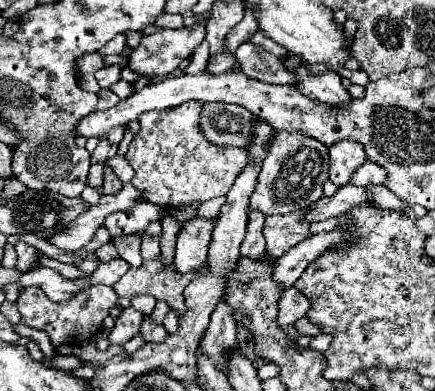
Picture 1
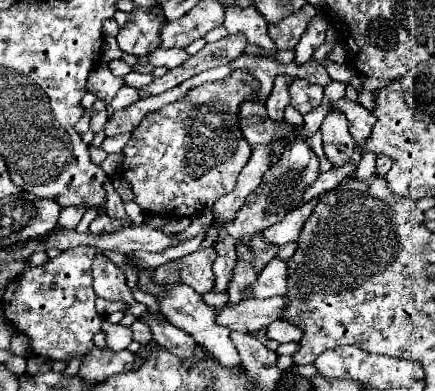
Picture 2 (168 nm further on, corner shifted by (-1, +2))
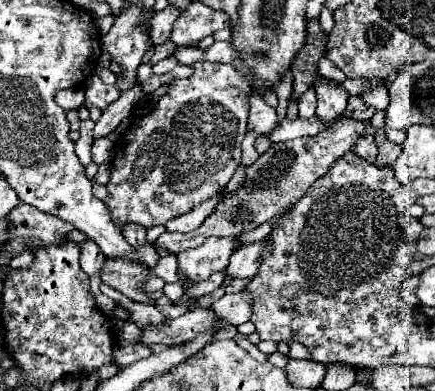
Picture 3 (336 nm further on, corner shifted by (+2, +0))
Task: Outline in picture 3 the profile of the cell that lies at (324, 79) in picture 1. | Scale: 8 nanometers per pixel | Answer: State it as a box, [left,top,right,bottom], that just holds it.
[353,120,377,164]

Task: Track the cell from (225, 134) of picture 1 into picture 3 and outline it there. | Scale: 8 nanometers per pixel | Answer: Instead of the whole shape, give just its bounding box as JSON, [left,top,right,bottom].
[265,116,325,142]

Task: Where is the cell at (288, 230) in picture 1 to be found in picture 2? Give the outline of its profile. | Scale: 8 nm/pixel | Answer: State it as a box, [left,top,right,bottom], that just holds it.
[250,234,278,272]

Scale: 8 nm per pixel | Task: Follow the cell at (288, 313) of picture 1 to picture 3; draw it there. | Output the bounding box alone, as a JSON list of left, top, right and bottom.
[141,308,223,344]

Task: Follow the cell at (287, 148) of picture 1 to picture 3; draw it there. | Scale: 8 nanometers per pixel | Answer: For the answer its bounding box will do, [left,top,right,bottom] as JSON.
[177,236,237,282]

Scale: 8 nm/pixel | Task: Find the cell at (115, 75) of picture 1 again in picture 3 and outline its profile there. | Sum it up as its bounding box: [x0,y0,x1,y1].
[83,74,121,110]

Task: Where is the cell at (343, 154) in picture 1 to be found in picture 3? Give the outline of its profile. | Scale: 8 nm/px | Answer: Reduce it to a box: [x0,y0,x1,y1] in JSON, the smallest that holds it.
[315,82,347,126]

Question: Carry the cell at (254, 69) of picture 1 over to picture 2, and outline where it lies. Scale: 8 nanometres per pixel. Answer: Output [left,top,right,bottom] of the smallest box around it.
[290,78,324,114]

